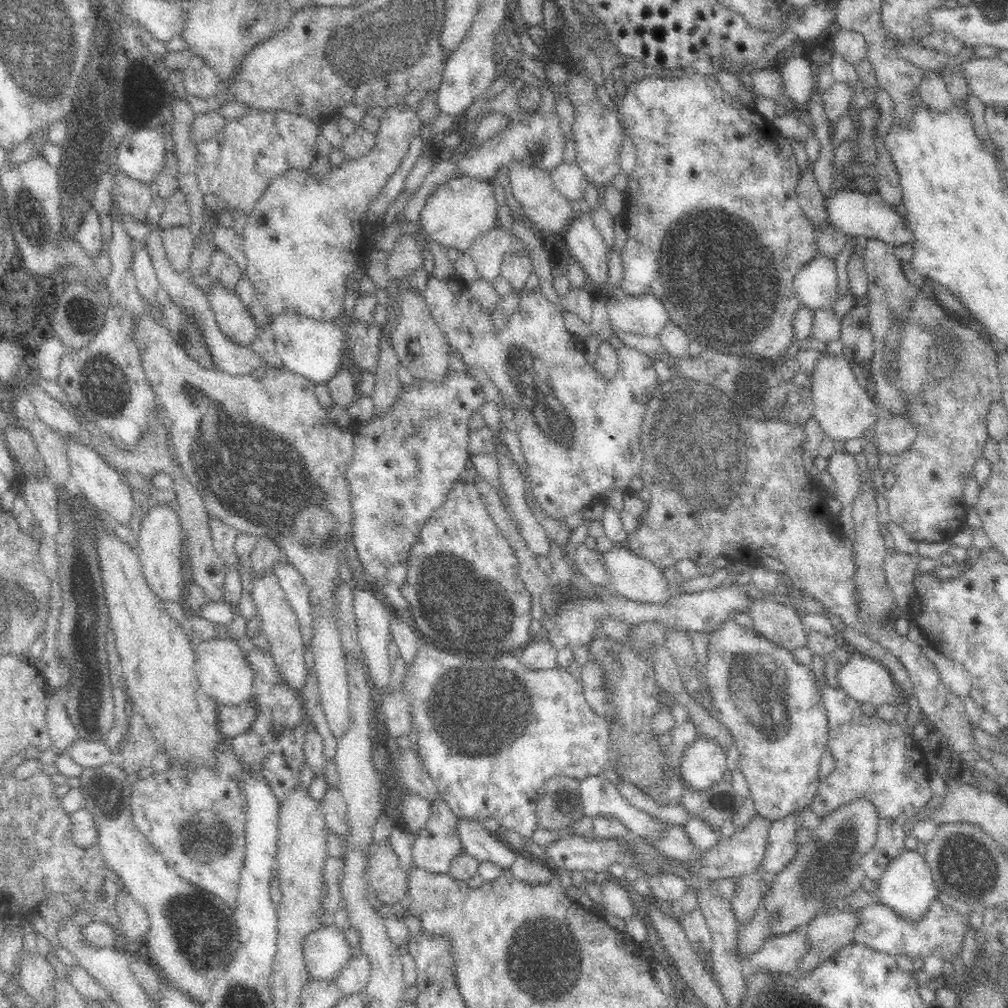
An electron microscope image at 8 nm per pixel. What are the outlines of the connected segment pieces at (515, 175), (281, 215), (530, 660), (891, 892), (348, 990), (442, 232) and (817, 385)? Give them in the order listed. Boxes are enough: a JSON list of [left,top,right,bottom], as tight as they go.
[[506,160,576,235],[242,103,423,322],[517,636,557,671],[876,848,938,923],[332,955,370,997],[416,177,497,253],[811,353,880,442]]

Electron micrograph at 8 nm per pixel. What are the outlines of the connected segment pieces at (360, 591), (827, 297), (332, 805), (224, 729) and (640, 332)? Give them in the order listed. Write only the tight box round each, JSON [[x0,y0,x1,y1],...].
[[352,586,391,690],[794,254,838,311],[318,783,348,837],[219,698,258,740],[605,294,669,338]]

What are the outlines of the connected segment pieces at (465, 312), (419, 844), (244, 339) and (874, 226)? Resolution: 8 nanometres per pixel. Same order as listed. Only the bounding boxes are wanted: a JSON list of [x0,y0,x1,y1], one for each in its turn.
[[423,276,658,518],[412,794,461,875],[206,283,257,347],[825,187,912,245]]

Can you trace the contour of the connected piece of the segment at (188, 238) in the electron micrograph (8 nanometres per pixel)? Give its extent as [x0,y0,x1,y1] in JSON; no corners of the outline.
[161,226,195,274]

